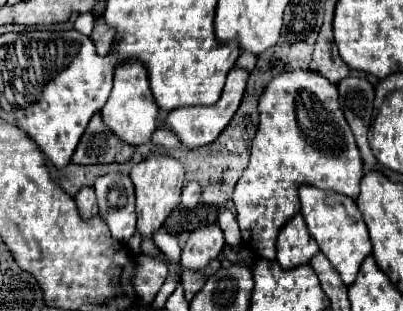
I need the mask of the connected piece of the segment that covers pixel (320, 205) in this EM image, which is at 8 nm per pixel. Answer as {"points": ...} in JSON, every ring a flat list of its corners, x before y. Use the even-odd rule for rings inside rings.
{"points":[[301,185,299,199,301,199,301,215,309,227,311,237,317,241,319,249,331,261,331,265,339,271,343,283,351,285,357,277,363,259,371,253,369,233,355,201,347,195,335,191,323,191,313,185]]}

